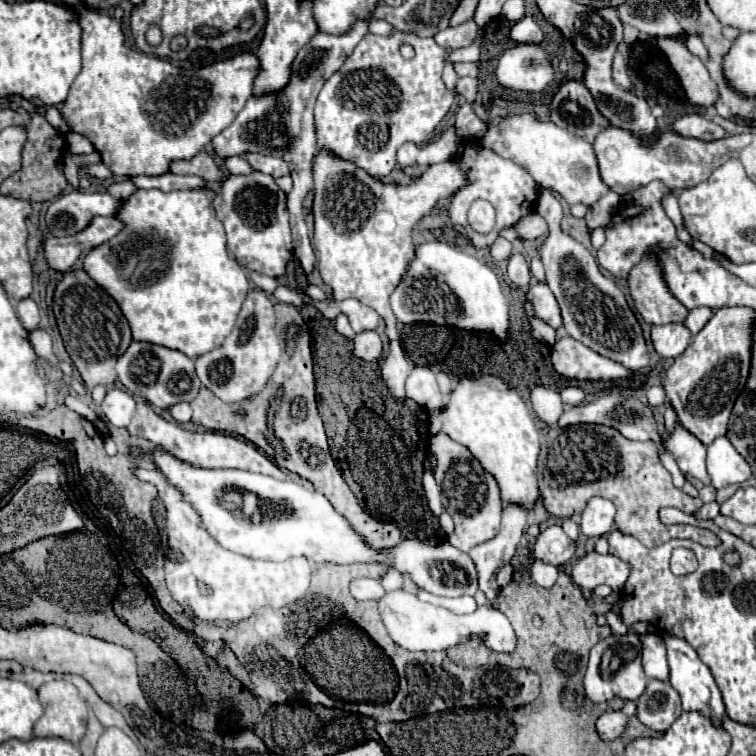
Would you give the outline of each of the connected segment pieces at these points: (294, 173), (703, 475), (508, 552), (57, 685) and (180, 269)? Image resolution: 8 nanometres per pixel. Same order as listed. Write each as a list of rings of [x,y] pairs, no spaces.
[[[367,19],[357,21],[347,35],[325,35],[317,33],[311,37],[311,41],[299,49],[293,65],[291,65],[291,81],[281,91],[271,91],[263,95],[253,95],[245,109],[235,117],[235,121],[221,131],[213,139],[215,153],[221,157],[239,157],[245,153],[259,153],[259,155],[279,155],[287,161],[291,177],[293,177],[293,189],[287,195],[287,211],[291,219],[291,235],[293,235],[293,251],[299,259],[303,271],[309,275],[315,267],[315,253],[309,243],[307,225],[303,219],[303,199],[313,189],[313,155],[317,153],[317,127],[313,121],[313,107],[315,99],[325,85],[325,81],[341,67],[345,57],[351,55],[353,47],[367,35]]]
[[[675,423],[673,433],[669,433],[669,435],[663,437],[663,445],[673,455],[675,463],[679,465],[679,469],[685,475],[691,475],[691,477],[699,479],[703,485],[711,483],[711,479],[709,479],[709,475],[705,471],[705,451],[707,449],[683,425]]]
[[[503,507],[499,533],[469,551],[469,557],[479,573],[479,589],[495,589],[499,586],[496,573],[509,563],[513,551],[521,543],[525,523],[527,511],[521,511],[521,507]]]
[[[59,679],[37,689],[43,705],[43,717],[35,723],[35,737],[61,737],[79,743],[87,725],[87,703],[79,691]]]
[[[137,189],[121,201],[115,217],[123,223],[123,229],[113,239],[91,249],[83,259],[83,269],[117,301],[131,325],[133,339],[177,349],[191,359],[219,347],[233,329],[249,291],[249,279],[245,269],[227,253],[225,229],[207,193],[199,189],[169,193],[161,189]]]

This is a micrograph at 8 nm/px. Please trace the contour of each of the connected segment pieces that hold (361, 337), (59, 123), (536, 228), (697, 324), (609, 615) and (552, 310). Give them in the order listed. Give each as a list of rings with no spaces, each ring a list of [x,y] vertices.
[[[363,331],[363,333],[357,333],[355,339],[355,349],[353,353],[363,359],[363,361],[377,361],[381,357],[381,351],[383,351],[383,343],[381,343],[381,337],[377,331]]]
[[[47,107],[47,113],[45,113],[45,119],[59,131],[59,133],[69,133],[69,125],[65,123],[63,115],[57,111],[57,107]]]
[[[533,213],[533,215],[527,215],[525,219],[521,219],[521,223],[517,223],[517,233],[523,237],[523,239],[537,239],[537,237],[543,237],[547,233],[547,223],[545,219],[541,219],[539,213]]]
[[[697,307],[697,309],[693,309],[693,311],[687,315],[685,325],[687,325],[689,331],[695,335],[695,333],[699,333],[699,331],[703,329],[703,325],[711,319],[711,315],[713,315],[713,309],[709,309],[709,307]]]
[[[607,611],[605,613],[605,619],[607,619],[607,623],[609,623],[609,627],[613,629],[613,633],[617,633],[617,635],[623,635],[625,631],[627,631],[627,627],[623,625],[623,621],[621,621],[621,617],[615,613],[615,611]]]
[[[535,283],[531,287],[531,291],[527,293],[527,299],[533,303],[535,315],[539,319],[543,319],[545,323],[549,323],[553,329],[561,327],[561,313],[559,313],[559,305],[555,301],[555,295],[551,293],[551,289],[545,283]]]

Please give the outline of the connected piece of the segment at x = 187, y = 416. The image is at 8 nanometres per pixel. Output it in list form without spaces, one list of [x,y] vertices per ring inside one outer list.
[[[179,401],[179,403],[171,405],[169,413],[171,413],[171,417],[173,417],[177,423],[187,423],[187,421],[191,421],[191,407],[189,407],[189,403],[185,403],[185,401]]]

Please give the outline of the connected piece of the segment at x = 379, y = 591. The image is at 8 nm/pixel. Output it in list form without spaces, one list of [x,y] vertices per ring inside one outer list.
[[[357,579],[351,583],[351,593],[357,599],[375,599],[379,601],[385,595],[385,589],[379,579]]]

